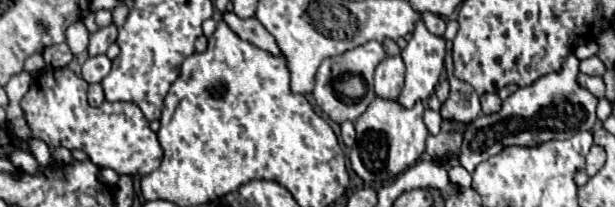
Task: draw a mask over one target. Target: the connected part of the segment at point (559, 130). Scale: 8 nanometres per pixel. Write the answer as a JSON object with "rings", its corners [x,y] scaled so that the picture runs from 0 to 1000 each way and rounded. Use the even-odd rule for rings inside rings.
{"rings":[[[924,266],[914,314],[914,353],[894,353],[878,372],[859,420],[846,420],[836,459],[829,459],[816,527],[803,556],[780,556],[754,643],[751,720],[748,720],[748,797],[767,836],[777,787],[816,729],[816,710],[829,700],[878,700],[894,671],[927,671],[940,633],[959,633],[969,585],[969,498],[950,420],[940,411],[940,285],[937,266]]]}

